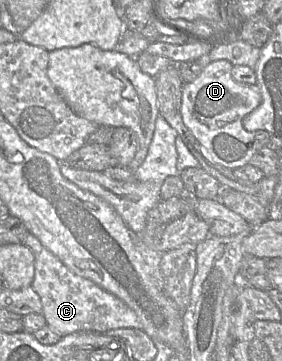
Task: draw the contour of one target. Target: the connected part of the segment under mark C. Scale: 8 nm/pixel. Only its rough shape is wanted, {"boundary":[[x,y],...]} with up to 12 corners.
{"boundary":[[33,234],[30,286],[63,337],[141,329],[131,308]]}

